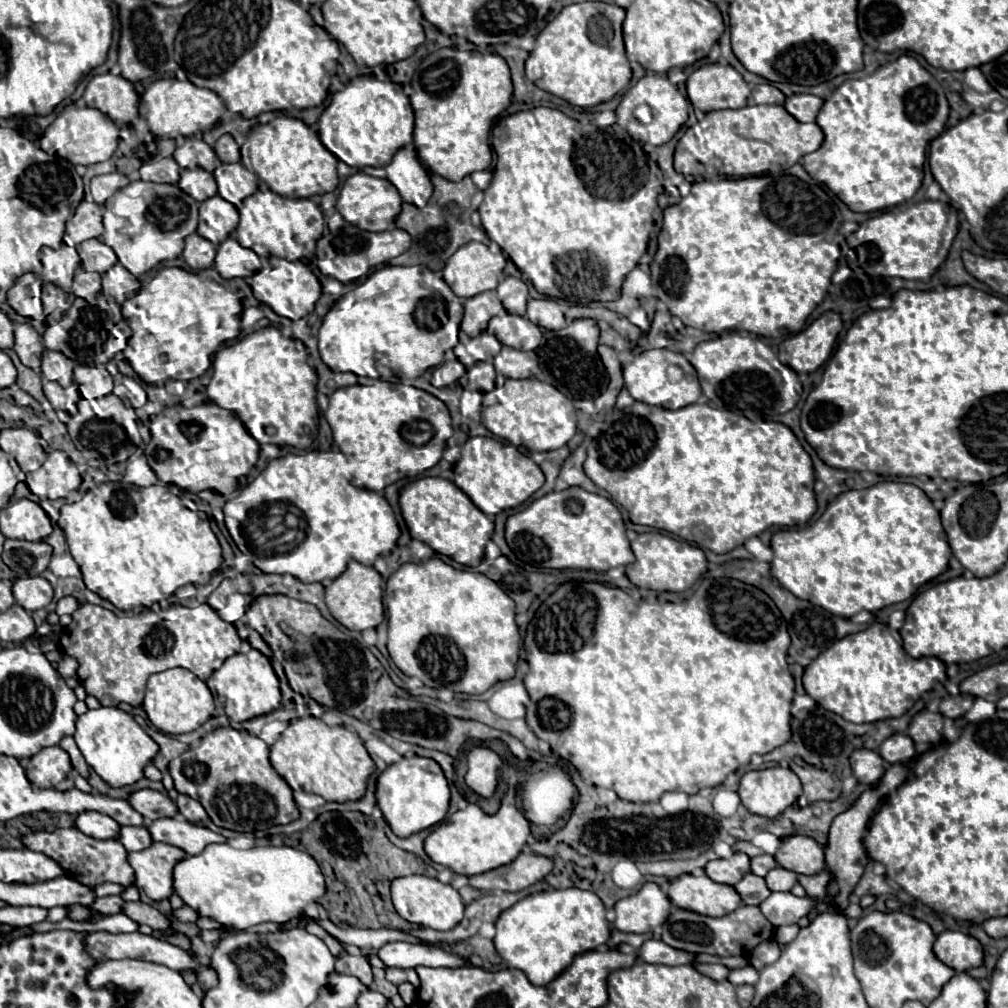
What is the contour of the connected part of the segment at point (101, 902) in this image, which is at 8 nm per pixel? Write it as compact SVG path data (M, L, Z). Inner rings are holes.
M103 896L103 898L97 898L89 908L101 916L111 916L111 914L119 914L121 912L121 896Z

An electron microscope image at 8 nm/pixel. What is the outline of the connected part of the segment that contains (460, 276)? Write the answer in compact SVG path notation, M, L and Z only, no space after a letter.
M481 242L461 246L445 264L443 280L455 296L471 298L475 294L495 290L505 268L505 256L493 254Z

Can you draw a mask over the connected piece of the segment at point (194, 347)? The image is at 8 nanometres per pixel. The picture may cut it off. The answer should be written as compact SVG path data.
M163 268L133 298L123 302L121 312L131 328L131 338L128 340L127 348L123 350L127 362L147 384L163 384L169 378L193 380L201 376L211 366L219 346L239 336L239 318L243 306L235 292L225 290L221 284L213 280L203 280L199 274L187 272L183 268Z

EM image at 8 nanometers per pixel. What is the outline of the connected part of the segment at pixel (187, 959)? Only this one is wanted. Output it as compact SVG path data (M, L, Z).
M87 932L83 938L85 950L93 960L105 960L105 958L113 958L113 960L121 960L121 958L135 958L135 960L149 960L155 964L163 964L171 970L185 970L185 968L193 968L197 972L197 984L201 988L201 992L205 992L207 988L217 984L217 974L207 968L197 964L195 958L191 958L185 950L165 942L165 940L157 940L153 936L145 936L139 932L131 932L131 934L111 934L111 932Z

